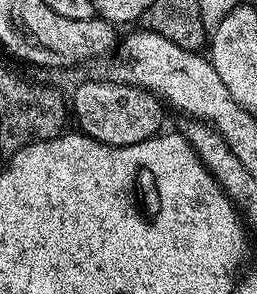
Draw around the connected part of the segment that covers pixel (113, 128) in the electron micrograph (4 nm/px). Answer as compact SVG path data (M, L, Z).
M105 78L80 85L74 92L74 104L72 100L72 116L78 119L77 127L81 132L112 146L132 146L159 135L164 128L162 108L163 101L154 93L134 84L120 84Z

